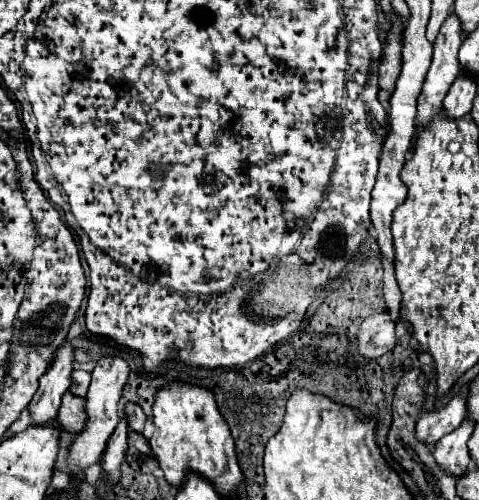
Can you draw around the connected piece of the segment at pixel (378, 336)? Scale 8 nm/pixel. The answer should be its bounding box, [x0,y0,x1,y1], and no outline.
[357,313,395,359]

